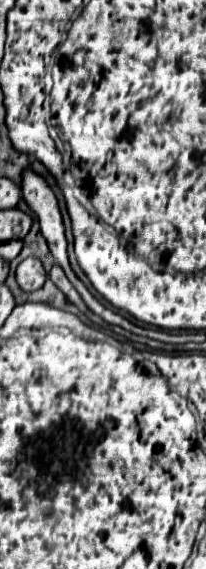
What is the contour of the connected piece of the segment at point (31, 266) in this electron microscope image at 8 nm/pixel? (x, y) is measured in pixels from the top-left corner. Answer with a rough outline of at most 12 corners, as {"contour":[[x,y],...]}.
{"contour":[[36,257],[16,267],[16,283],[22,291],[44,285],[46,273]]}

